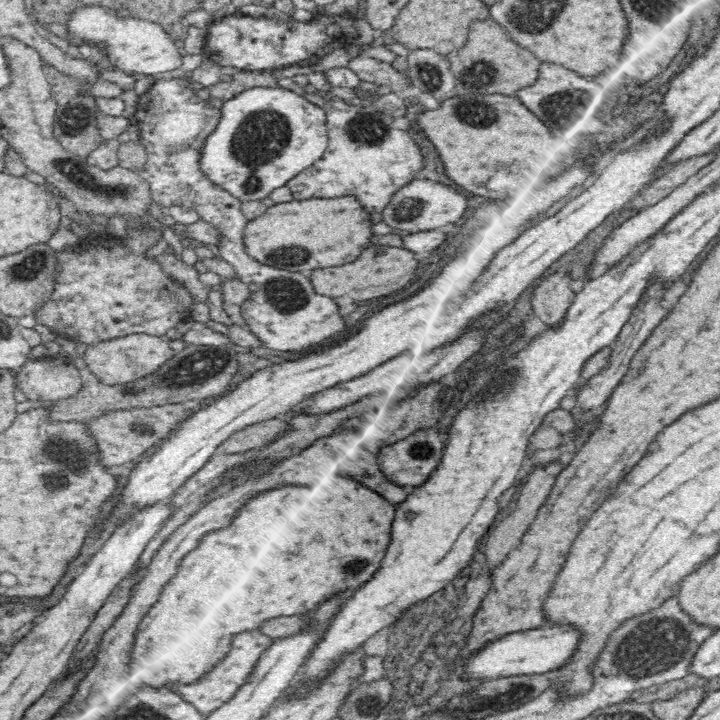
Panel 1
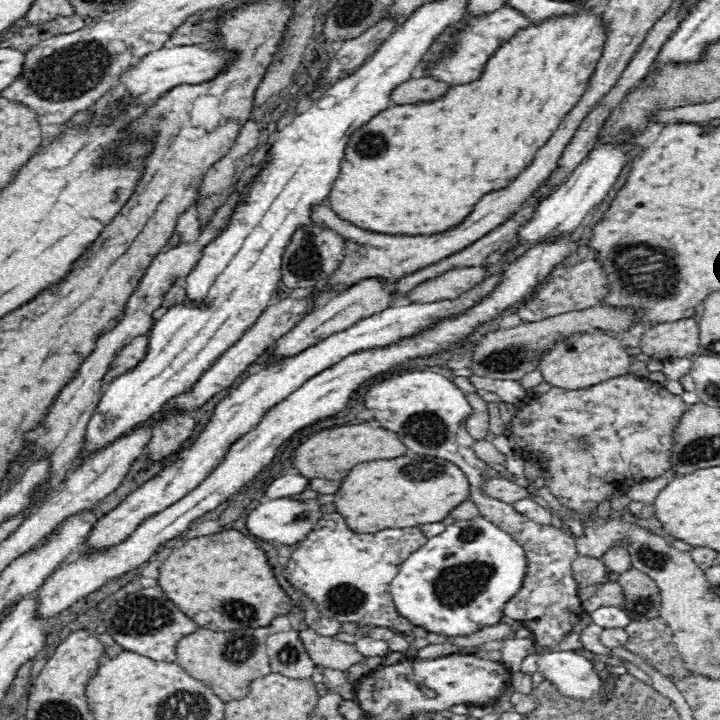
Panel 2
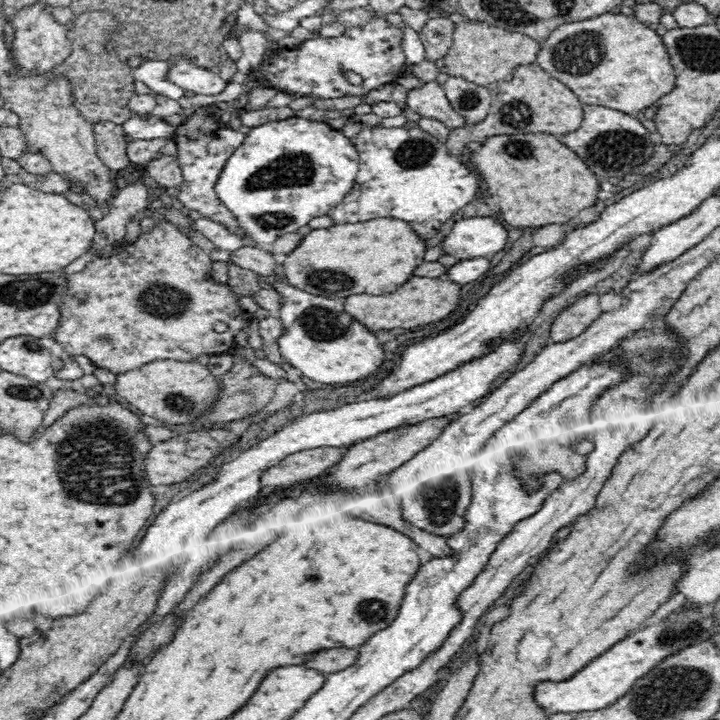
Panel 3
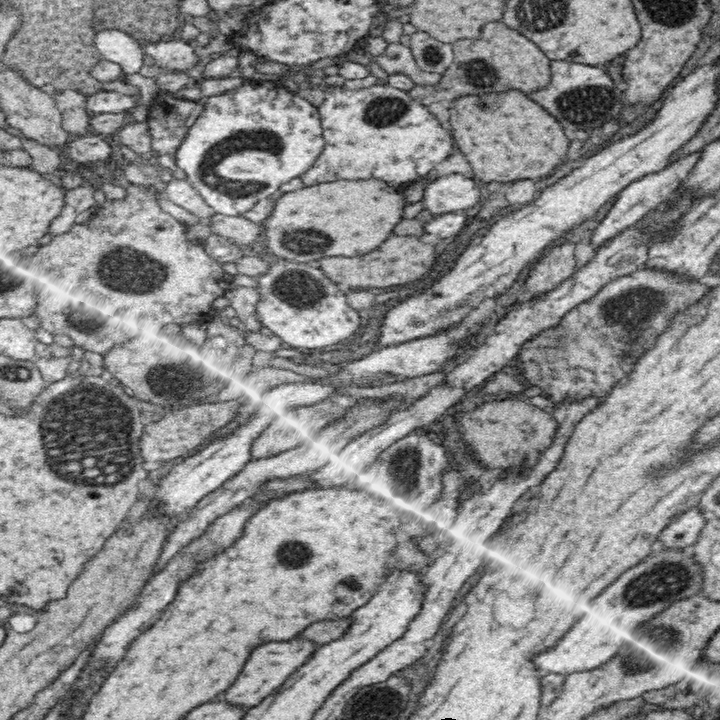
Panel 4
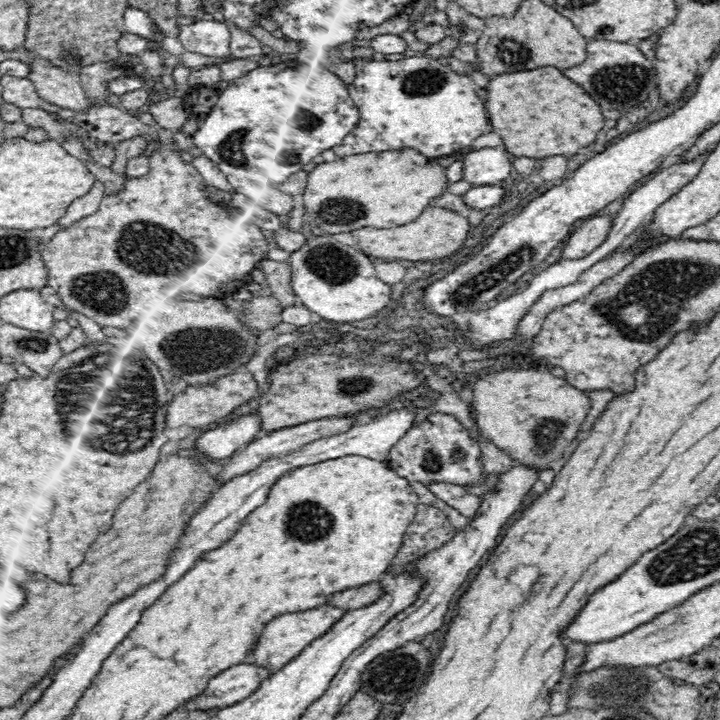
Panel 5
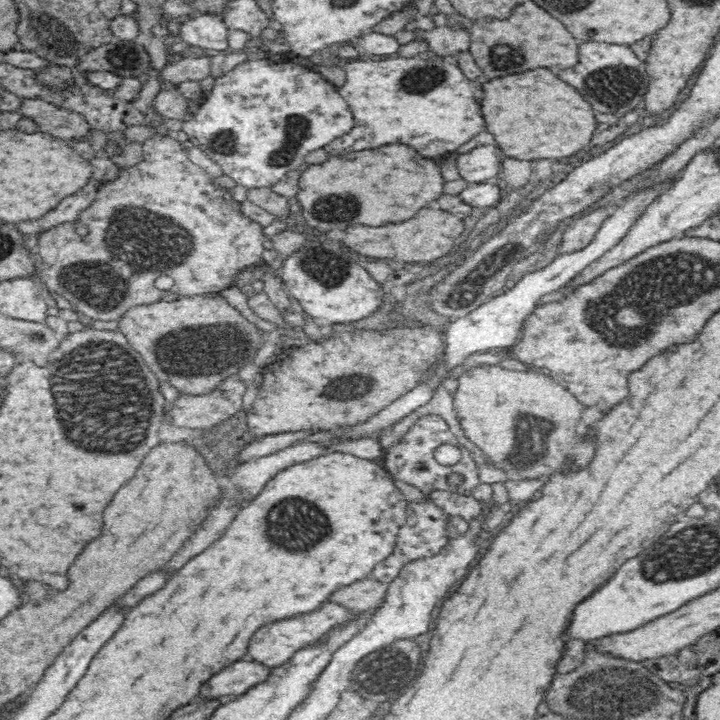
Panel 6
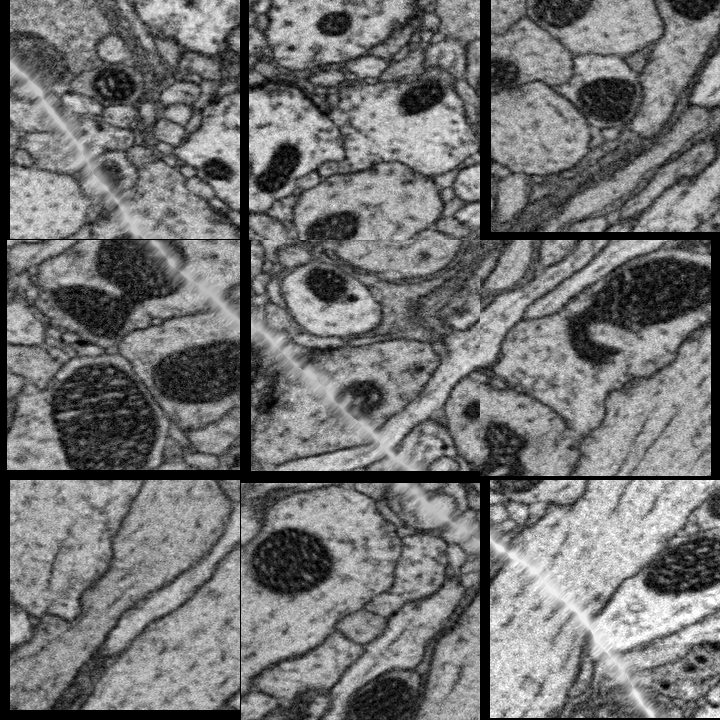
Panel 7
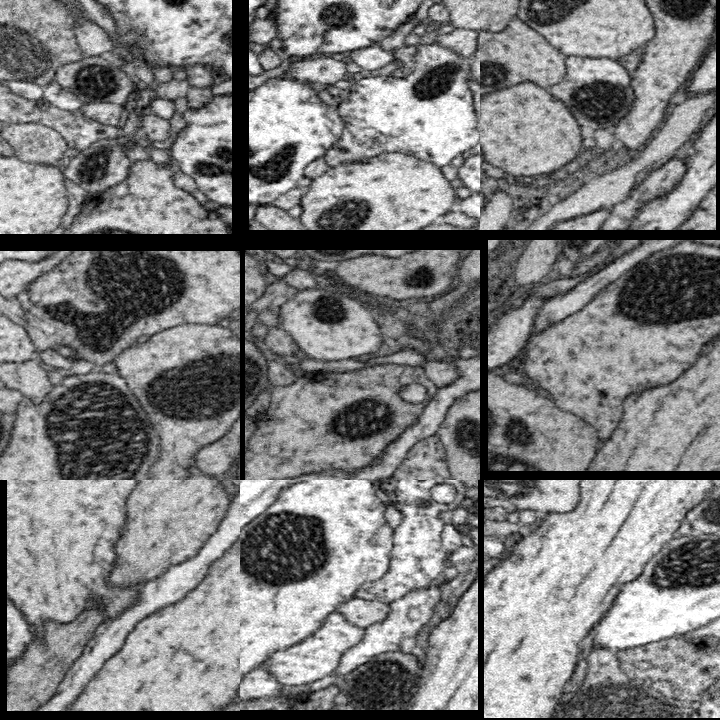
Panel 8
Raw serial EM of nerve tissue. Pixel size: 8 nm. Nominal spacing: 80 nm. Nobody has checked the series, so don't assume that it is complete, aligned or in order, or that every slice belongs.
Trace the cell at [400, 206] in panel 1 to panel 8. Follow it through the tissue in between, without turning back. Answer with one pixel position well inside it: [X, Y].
[478, 175]

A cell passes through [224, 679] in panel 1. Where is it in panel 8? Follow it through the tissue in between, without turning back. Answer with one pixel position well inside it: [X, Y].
[306, 662]

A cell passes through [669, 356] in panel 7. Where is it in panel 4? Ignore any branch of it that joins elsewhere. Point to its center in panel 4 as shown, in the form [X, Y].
[595, 347]

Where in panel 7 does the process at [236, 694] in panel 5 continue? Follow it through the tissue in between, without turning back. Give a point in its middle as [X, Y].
[255, 705]

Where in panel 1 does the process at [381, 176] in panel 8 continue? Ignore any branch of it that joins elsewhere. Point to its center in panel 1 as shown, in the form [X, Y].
[319, 234]

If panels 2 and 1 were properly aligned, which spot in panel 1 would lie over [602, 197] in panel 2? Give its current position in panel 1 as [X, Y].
[114, 526]

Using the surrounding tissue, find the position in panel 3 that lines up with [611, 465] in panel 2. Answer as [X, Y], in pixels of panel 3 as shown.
[136, 280]

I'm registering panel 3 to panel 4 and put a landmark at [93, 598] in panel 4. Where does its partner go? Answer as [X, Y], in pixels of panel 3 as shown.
[113, 617]

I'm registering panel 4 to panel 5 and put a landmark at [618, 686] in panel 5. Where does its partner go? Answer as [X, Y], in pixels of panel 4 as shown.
[604, 713]

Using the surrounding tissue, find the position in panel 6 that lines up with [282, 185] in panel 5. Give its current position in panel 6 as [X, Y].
[272, 187]

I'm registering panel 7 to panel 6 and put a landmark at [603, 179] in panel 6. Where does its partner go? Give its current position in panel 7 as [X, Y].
[595, 192]

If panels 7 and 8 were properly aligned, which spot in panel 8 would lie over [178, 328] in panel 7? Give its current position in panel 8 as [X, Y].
[169, 346]

